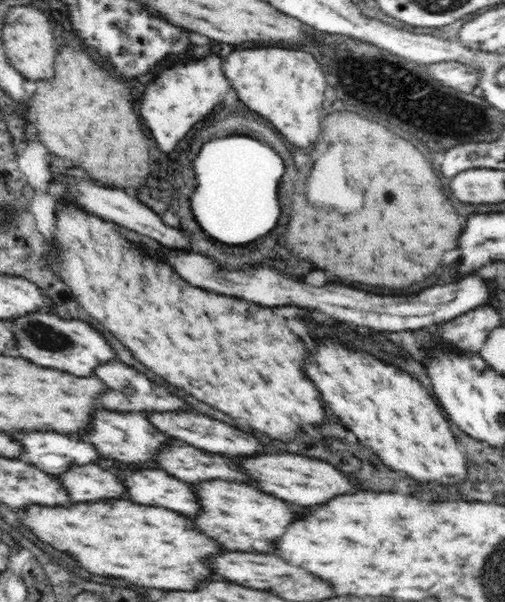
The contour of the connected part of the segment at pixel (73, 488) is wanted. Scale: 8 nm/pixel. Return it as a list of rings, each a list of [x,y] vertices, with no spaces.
[[[94,463],[70,467],[66,473],[60,475],[60,481],[70,499],[76,503],[122,497],[124,493],[124,485],[112,473]]]

